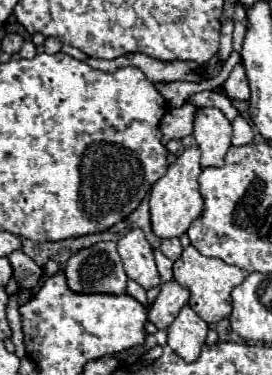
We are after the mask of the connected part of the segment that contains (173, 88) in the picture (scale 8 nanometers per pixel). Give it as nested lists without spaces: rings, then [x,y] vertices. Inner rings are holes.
[[[232,52],[228,62],[224,64],[224,68],[220,70],[220,74],[216,78],[212,78],[210,82],[186,82],[186,80],[174,80],[174,82],[158,82],[156,88],[158,92],[166,98],[166,102],[170,106],[182,106],[188,102],[188,98],[196,92],[202,92],[202,90],[212,90],[216,86],[222,86],[230,74],[230,70],[240,62],[240,54],[238,52]]]

